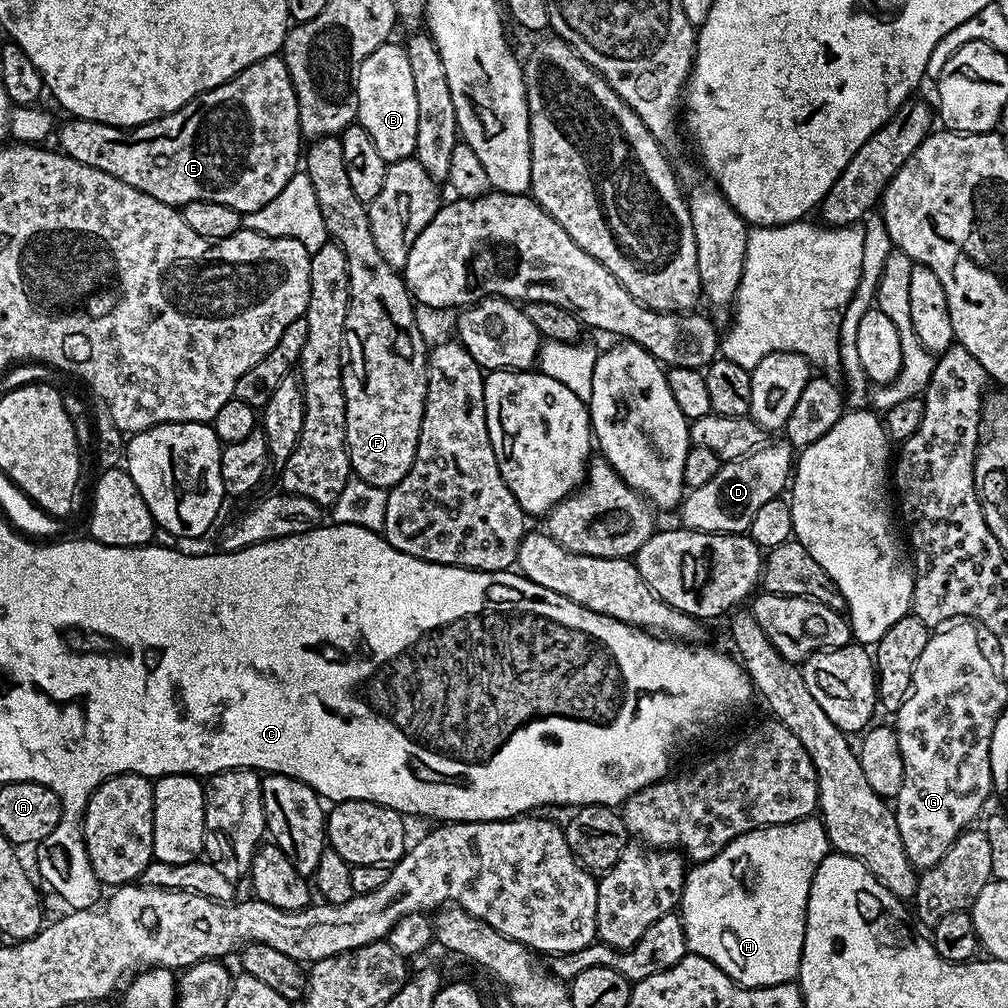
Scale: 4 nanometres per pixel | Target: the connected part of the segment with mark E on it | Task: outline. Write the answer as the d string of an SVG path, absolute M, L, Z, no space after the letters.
M280 54L254 62L222 86L198 94L177 112L136 128L115 128L79 118L68 118L65 121L58 128L59 147L64 155L102 170L126 182L126 186L134 186L142 190L142 194L158 198L158 202L173 206L183 206L190 202L222 202L222 206L230 206L242 214L253 212L282 194L286 182L290 182L290 178L298 171L296 163L302 160L296 91L290 70Z

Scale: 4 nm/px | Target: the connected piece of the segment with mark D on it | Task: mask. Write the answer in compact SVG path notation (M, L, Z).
M786 439L767 443L749 456L723 463L713 481L691 489L681 501L681 525L697 532L747 533L760 506L777 499L789 485L794 468L794 449Z

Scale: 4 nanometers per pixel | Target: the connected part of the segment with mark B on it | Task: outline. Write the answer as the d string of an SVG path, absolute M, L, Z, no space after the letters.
M389 42L378 46L358 70L357 121L370 134L378 154L385 162L409 159L418 142L418 102L414 91L414 77L410 70L408 49L403 43Z

